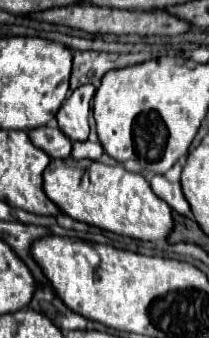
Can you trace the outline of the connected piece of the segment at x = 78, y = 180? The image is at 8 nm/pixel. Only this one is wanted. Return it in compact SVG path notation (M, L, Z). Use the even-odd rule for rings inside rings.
M53 159L43 173L45 195L69 217L101 227L105 231L135 237L141 241L165 241L173 229L173 209L161 197L151 193L149 181L141 173L131 173L123 165L103 165L91 159Z

